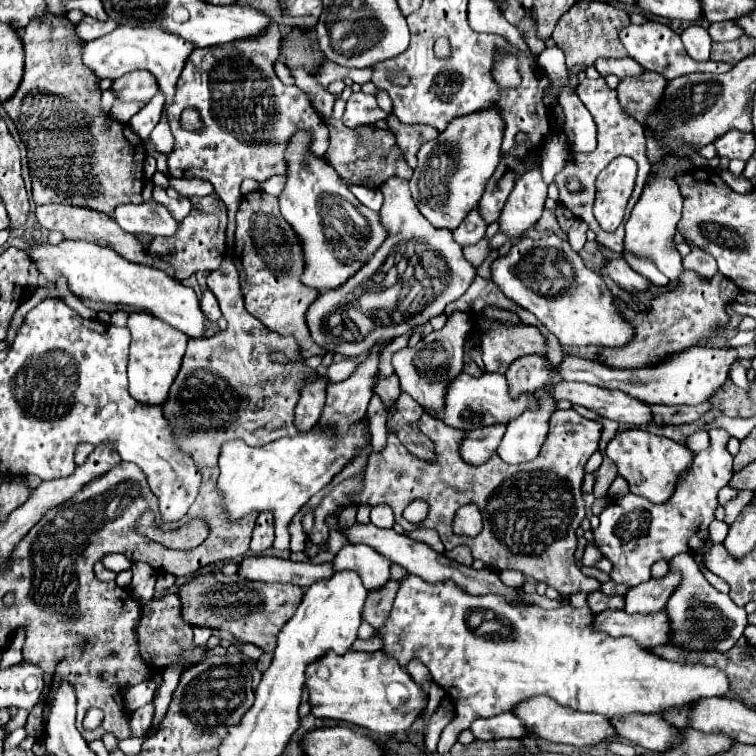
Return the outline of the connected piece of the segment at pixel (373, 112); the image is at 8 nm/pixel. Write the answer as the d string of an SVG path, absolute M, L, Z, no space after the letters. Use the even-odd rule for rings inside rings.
M353 92L347 100L345 114L343 114L343 124L349 128L357 128L361 124L375 124L377 120L385 120L387 114L377 106L377 100L373 94L365 92Z

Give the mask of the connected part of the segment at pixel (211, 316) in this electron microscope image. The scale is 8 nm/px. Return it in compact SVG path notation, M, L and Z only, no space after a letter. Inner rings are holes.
M209 288L203 290L201 308L203 308L203 314L207 316L207 320L211 320L211 322L215 322L215 320L221 316L221 308L219 308L219 304L217 304L217 298L215 298L213 292L209 292Z

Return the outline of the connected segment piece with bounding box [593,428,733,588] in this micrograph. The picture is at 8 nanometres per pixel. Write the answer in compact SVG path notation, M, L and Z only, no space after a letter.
M713 428L709 432L711 446L703 452L695 454L691 468L679 480L675 494L671 500L663 504L653 504L641 496L627 494L623 498L613 500L599 514L599 528L593 530L595 544L603 552L605 558L611 560L611 580L639 586L651 578L651 566L657 560L667 560L677 552L699 552L707 554L713 548L709 540L709 524L715 520L717 508L717 492L731 480L733 456L727 450L727 442L731 434L723 428Z

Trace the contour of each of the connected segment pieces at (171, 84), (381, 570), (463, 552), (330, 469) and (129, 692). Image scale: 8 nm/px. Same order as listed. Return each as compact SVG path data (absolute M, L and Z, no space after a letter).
M117 26L113 32L105 34L101 38L83 42L81 44L81 54L83 54L83 64L89 70L93 70L97 74L97 78L115 80L115 78L121 78L123 74L127 74L131 70L137 70L137 68L149 70L157 78L159 90L165 96L165 106L163 106L163 112L161 112L161 120L159 120L159 124L155 126L155 130L151 132L149 138L153 140L153 144L159 152L167 154L167 152L171 152L171 146L173 146L173 136L169 132L169 120L167 120L167 108L173 104L177 78L179 78L181 68L183 68L183 64L185 64L185 60L191 54L193 48L195 46L187 44L187 40L183 40L179 36L171 36L169 32L163 32L161 28Z
M347 544L333 558L335 570L359 572L365 588L369 590L375 590L379 584L389 580L389 566L391 562L367 544Z
M461 544L461 546L457 546L457 548L449 550L449 552L445 552L445 554L447 554L447 556L451 556L453 560L461 562L461 564L467 564L467 566L471 566L471 562L473 562L473 556L471 556L471 548L469 548L467 544Z
M367 420L351 426L345 436L335 436L329 430L309 430L295 438L279 438L261 448L243 444L243 440L231 440L223 444L219 456L219 478L217 492L221 492L221 502L229 520L241 520L251 512L273 512L275 522L275 548L289 550L289 522L299 512L299 508L317 494L331 478L365 446L365 436L369 434Z
M149 680L149 682L141 682L141 684L135 684L135 686L129 686L125 692L123 692L123 702L125 702L125 708L129 712L135 712L137 708L145 706L147 702L153 700L153 694L155 694L155 684Z

